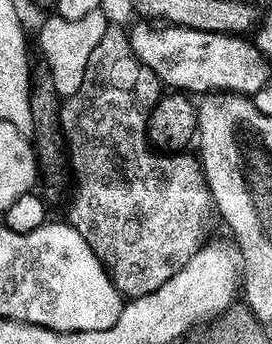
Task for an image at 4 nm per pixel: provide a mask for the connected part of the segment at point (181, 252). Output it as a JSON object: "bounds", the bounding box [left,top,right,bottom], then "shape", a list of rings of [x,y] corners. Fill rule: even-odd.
{"bounds":[58,27,212,299],"shape":[[[108,27],[104,31],[100,43],[96,43],[96,47],[93,48],[92,55],[88,55],[88,67],[84,71],[84,83],[80,83],[80,91],[65,98],[58,111],[62,136],[66,143],[68,169],[69,172],[74,172],[74,194],[70,197],[70,206],[66,209],[65,220],[76,231],[80,231],[80,235],[84,235],[84,243],[88,243],[88,247],[92,247],[92,251],[106,268],[106,273],[112,279],[112,283],[126,299],[140,295],[152,295],[152,291],[156,291],[156,287],[164,287],[164,283],[168,283],[168,279],[172,279],[172,275],[176,275],[176,271],[180,271],[184,267],[184,263],[188,263],[188,259],[192,259],[192,255],[196,255],[196,251],[202,248],[207,240],[206,228],[210,225],[210,213],[212,217],[210,188],[206,185],[205,175],[202,174],[201,160],[190,151],[159,151],[151,145],[150,136],[146,134],[146,128],[150,122],[150,112],[154,110],[154,104],[157,103],[159,96],[158,76],[132,51],[127,30],[122,27]]]}

